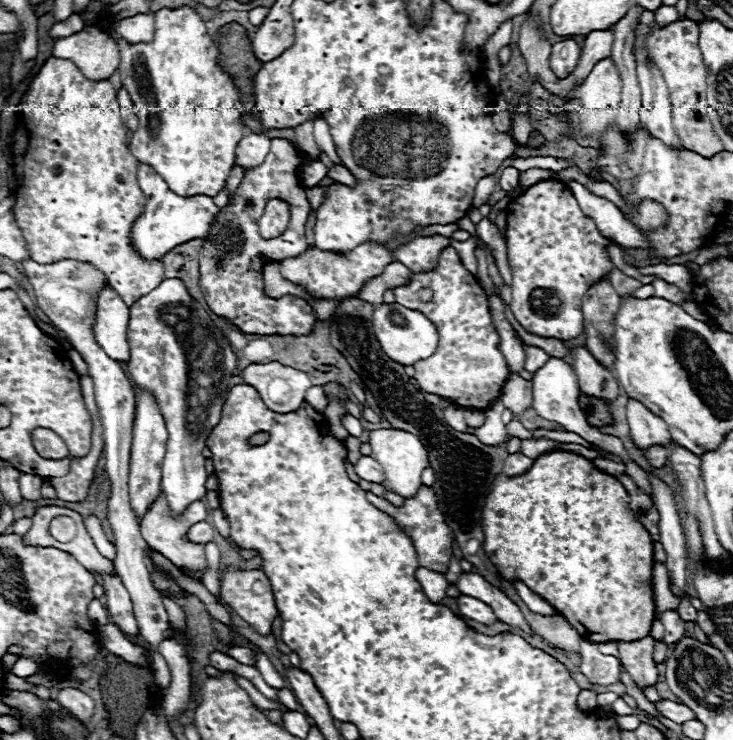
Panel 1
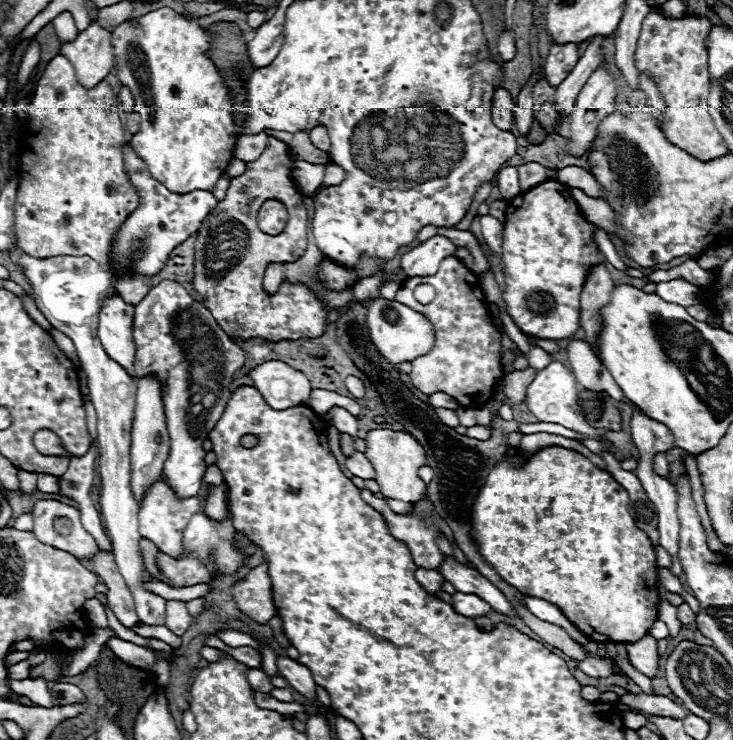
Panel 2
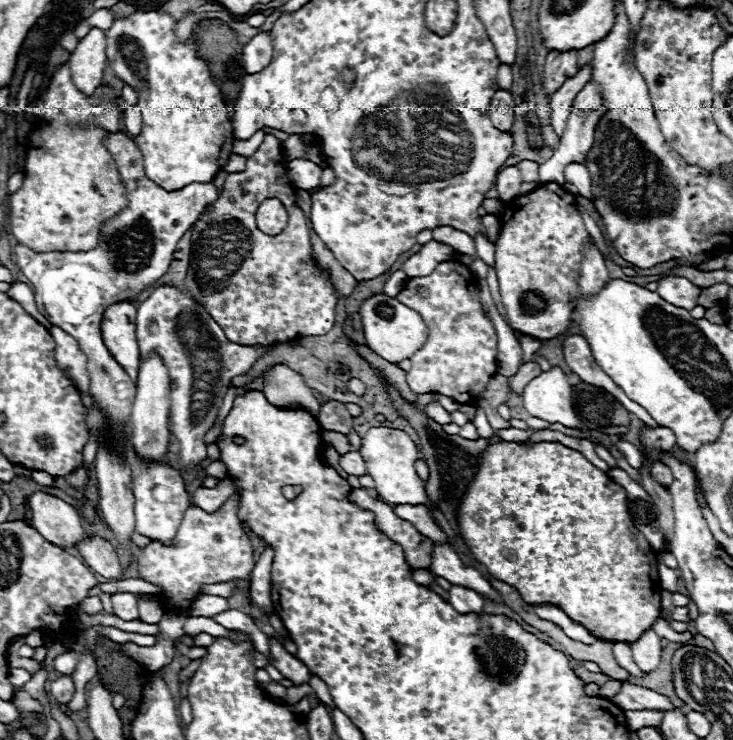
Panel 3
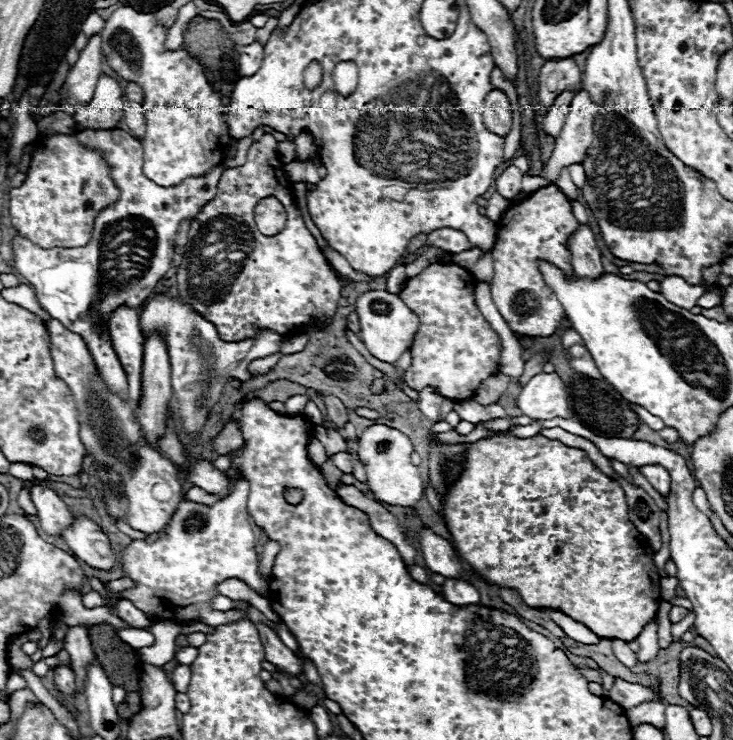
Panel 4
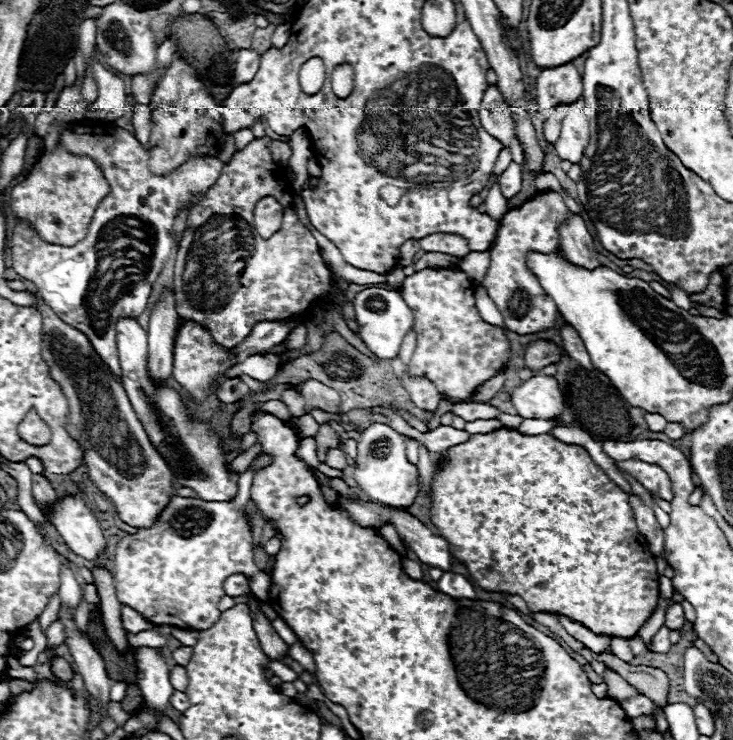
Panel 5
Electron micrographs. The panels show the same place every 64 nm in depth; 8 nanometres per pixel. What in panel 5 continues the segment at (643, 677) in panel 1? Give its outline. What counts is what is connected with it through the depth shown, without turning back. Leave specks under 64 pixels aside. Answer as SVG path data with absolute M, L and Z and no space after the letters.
M660 596L660 598L658 598L658 604L656 604L656 610L652 612L652 616L644 622L644 626L642 626L640 632L638 632L638 636L640 636L644 642L652 640L652 636L662 628L668 606L670 606L670 602L668 602L664 596Z

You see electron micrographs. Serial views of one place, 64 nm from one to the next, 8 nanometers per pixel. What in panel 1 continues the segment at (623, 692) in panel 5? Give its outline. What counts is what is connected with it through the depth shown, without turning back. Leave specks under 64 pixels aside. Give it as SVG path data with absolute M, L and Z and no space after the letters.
M660 700L660 702L654 704L654 708L656 708L662 716L670 718L670 720L676 722L676 724L682 724L684 720L692 720L692 718L694 718L694 712L692 712L688 706L678 704L678 702L672 702L672 700Z

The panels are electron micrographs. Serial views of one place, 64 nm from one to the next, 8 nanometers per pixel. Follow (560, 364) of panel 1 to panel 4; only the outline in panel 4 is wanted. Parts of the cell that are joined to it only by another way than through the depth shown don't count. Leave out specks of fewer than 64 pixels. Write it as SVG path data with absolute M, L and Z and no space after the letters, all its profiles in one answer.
M556 372L552 374L536 374L530 378L518 398L518 408L524 416L534 420L550 420L550 418L572 418L572 412L568 410L566 400L566 386L558 378Z

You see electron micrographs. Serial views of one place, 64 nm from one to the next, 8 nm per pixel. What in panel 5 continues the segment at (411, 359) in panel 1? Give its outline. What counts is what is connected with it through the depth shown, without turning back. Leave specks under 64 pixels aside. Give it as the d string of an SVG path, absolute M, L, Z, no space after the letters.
M366 288L354 296L354 314L358 322L358 336L364 340L368 350L378 358L394 358L400 350L404 334L414 326L414 314L406 306L398 292L384 288Z

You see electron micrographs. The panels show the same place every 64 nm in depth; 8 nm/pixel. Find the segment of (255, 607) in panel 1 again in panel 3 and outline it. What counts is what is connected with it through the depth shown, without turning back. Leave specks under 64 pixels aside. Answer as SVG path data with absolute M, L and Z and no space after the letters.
M264 550L262 556L258 558L254 570L252 570L252 584L250 584L250 598L256 606L266 606L272 608L272 598L270 598L270 568L272 568L274 552Z

